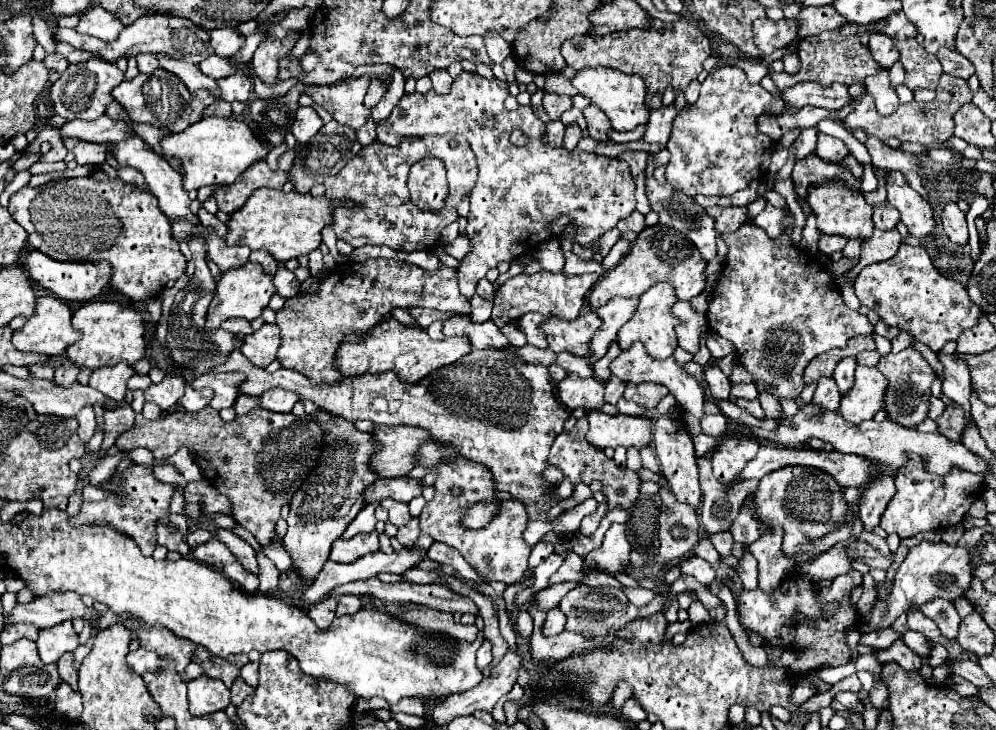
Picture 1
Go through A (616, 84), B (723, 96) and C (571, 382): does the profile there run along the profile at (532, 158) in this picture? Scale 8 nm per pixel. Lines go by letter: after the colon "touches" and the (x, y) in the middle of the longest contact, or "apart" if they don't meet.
A: apart
B: apart
C: apart

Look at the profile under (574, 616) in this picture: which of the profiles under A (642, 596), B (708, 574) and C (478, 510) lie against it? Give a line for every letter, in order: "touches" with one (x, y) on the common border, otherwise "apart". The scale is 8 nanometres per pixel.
A: touches (629, 600)
B: apart
C: apart

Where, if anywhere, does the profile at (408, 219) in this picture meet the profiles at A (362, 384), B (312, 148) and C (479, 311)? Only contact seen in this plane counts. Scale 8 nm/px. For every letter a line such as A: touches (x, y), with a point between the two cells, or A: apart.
A: apart
B: touches (343, 166)
C: apart

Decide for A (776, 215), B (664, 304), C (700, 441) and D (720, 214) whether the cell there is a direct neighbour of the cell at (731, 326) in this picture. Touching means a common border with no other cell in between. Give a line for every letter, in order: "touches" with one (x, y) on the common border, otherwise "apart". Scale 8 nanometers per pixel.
A: touches (766, 232)
B: apart
C: apart
D: touches (735, 230)

